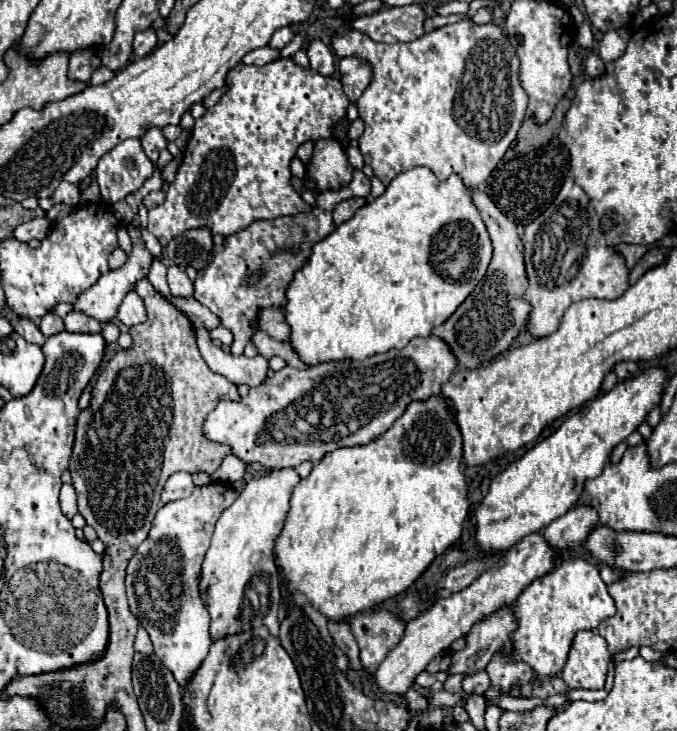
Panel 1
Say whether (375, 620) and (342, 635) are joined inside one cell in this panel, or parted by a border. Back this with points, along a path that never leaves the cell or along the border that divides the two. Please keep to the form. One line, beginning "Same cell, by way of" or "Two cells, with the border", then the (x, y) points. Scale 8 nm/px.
Two cells, with the border (349, 621), (349, 626), (351, 627), (352, 633), (354, 634), (355, 640), (357, 641), (359, 647), (359, 656), (361, 666), (363, 667), (362, 673)

